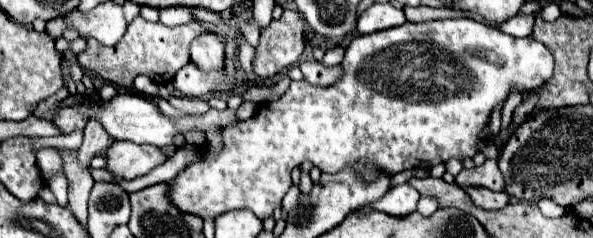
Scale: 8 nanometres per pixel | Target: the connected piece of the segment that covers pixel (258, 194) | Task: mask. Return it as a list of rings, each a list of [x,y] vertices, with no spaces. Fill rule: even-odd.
[[[454,18],[454,20],[434,20],[434,22],[420,22],[420,24],[412,24],[406,22],[402,26],[396,28],[388,28],[388,30],[380,30],[374,34],[366,34],[366,36],[358,36],[352,40],[352,44],[346,48],[346,56],[342,60],[344,66],[344,76],[340,82],[336,82],[334,86],[328,88],[318,88],[318,86],[310,86],[308,82],[292,82],[290,88],[286,90],[286,94],[270,104],[264,104],[258,108],[258,112],[246,120],[246,122],[238,122],[230,128],[224,128],[224,146],[218,154],[212,154],[206,146],[200,148],[200,158],[190,164],[186,170],[182,170],[172,182],[170,182],[170,198],[174,204],[178,204],[180,210],[196,214],[200,218],[216,218],[218,214],[224,214],[228,210],[238,210],[238,208],[246,208],[252,210],[260,220],[272,216],[274,208],[282,202],[284,194],[290,188],[290,172],[292,168],[300,166],[304,160],[310,160],[314,166],[318,166],[322,172],[338,172],[344,166],[352,164],[356,168],[356,172],[362,172],[362,178],[372,180],[376,176],[378,170],[388,172],[388,174],[398,174],[402,170],[408,168],[432,168],[440,162],[446,162],[450,158],[472,158],[476,154],[476,144],[480,142],[480,134],[490,118],[490,112],[494,110],[494,106],[500,106],[506,102],[508,92],[512,88],[518,88],[520,92],[530,92],[532,88],[542,86],[542,82],[546,82],[552,76],[552,68],[554,68],[554,58],[548,52],[548,48],[532,38],[514,38],[508,36],[504,32],[500,32],[498,28],[488,28],[476,20],[470,18]]]

